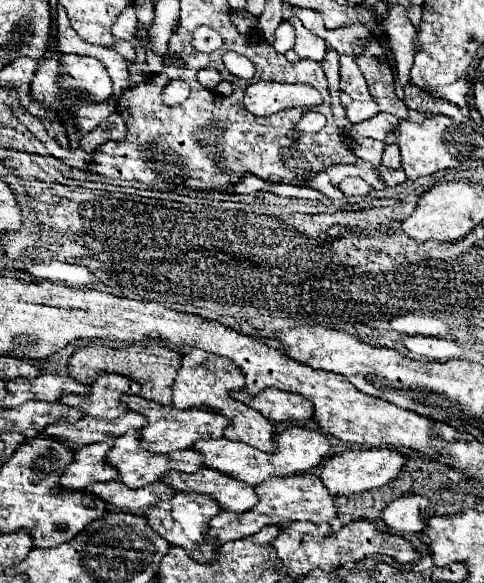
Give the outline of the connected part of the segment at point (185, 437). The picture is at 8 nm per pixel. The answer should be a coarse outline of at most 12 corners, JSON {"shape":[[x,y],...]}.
{"shape":[[121,395],[149,423],[141,447],[153,453],[189,449],[219,439],[225,415],[163,407],[141,395]]}

